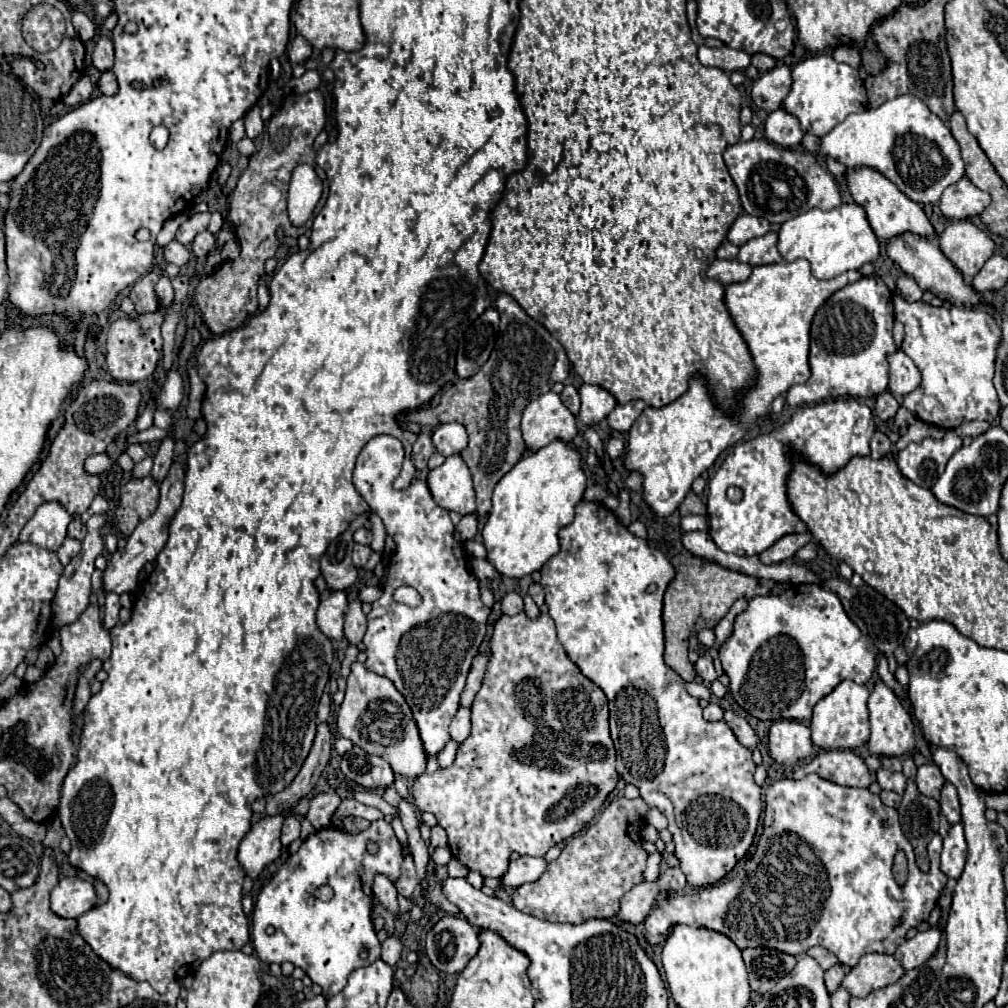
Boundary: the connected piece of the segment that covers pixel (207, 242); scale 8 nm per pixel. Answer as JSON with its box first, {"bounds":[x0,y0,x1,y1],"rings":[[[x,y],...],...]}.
{"bounds":[192,231,216,259],"rings":[[[210,231],[198,233],[198,235],[194,237],[194,241],[192,241],[192,251],[194,251],[194,255],[196,255],[198,259],[204,259],[214,247],[216,247],[216,239],[214,239],[214,235],[212,235]]]}

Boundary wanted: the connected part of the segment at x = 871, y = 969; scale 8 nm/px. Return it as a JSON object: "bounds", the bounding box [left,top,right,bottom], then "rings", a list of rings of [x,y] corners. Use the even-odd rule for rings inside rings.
{"bounds":[842,953,904,997],"rings":[[[866,953],[856,967],[852,967],[846,977],[842,979],[842,987],[850,991],[852,997],[866,997],[872,989],[882,989],[886,985],[896,983],[904,975],[904,969],[896,961],[894,955],[880,955],[880,953]]]}

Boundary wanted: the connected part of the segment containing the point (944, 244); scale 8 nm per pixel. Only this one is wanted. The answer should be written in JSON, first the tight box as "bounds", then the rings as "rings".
{"bounds":[938,221,994,283],"rings":[[[952,221],[938,235],[940,251],[968,283],[994,253],[994,241],[970,221]]]}

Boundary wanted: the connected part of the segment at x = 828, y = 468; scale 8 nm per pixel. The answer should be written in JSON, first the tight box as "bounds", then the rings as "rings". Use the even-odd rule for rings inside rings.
{"bounds":[708,397,874,555],"rings":[[[852,397],[846,399],[834,399],[834,401],[824,401],[816,405],[806,405],[798,407],[792,419],[780,427],[776,427],[770,433],[758,435],[754,439],[742,441],[734,445],[734,449],[726,455],[724,463],[716,471],[716,475],[708,481],[708,521],[710,521],[710,537],[718,545],[718,549],[734,555],[760,555],[766,551],[770,545],[774,545],[780,537],[790,535],[790,533],[804,533],[806,525],[802,519],[794,513],[788,493],[786,493],[786,481],[788,475],[794,467],[794,453],[802,461],[818,467],[824,475],[834,475],[834,471],[842,469],[854,455],[870,455],[870,439],[874,435],[874,419],[872,411],[864,405],[858,403]],[[728,487],[740,487],[744,497],[740,503],[732,503],[726,499],[726,489]]]}

